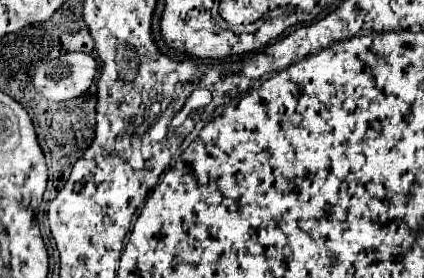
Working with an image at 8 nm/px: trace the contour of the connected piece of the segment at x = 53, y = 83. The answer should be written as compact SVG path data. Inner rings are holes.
M66 53L38 67L32 83L38 93L52 101L68 101L88 91L98 63L88 53Z

